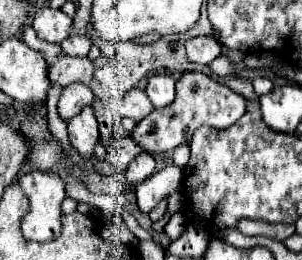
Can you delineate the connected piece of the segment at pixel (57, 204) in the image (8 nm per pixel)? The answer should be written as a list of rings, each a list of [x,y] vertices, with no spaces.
[[[29,171],[21,175],[17,183],[31,205],[31,213],[23,219],[25,239],[55,239],[61,231],[61,201],[67,195],[61,177],[47,171]]]

